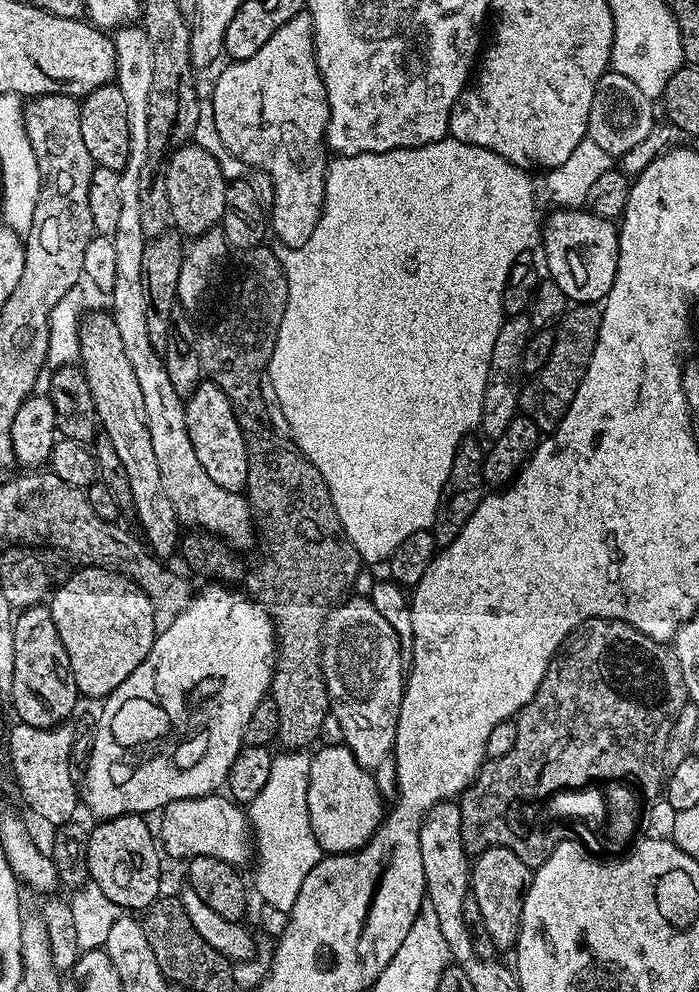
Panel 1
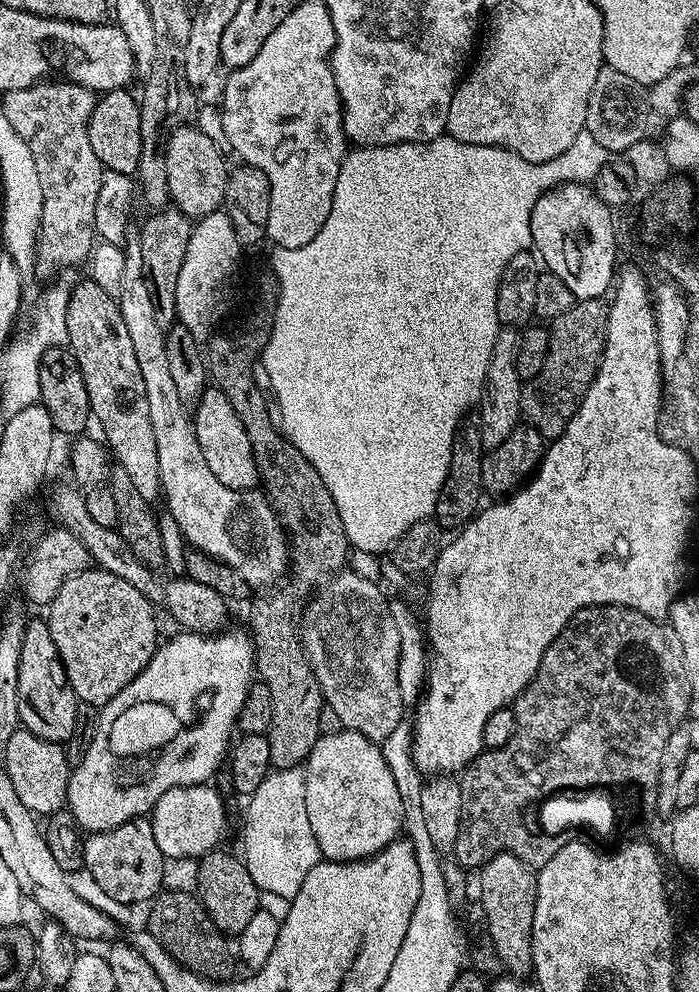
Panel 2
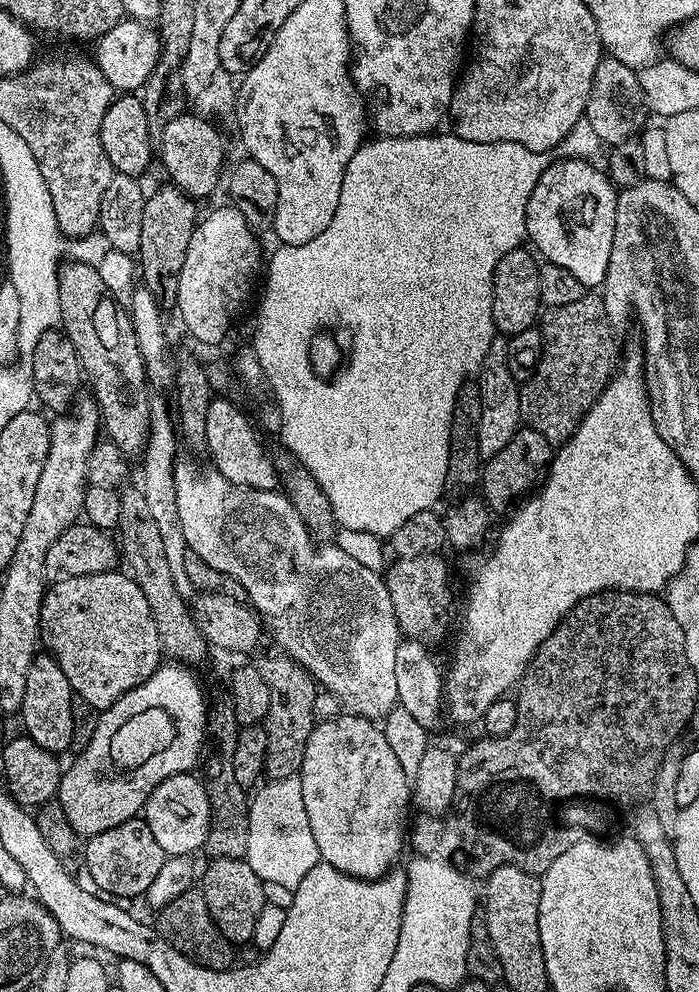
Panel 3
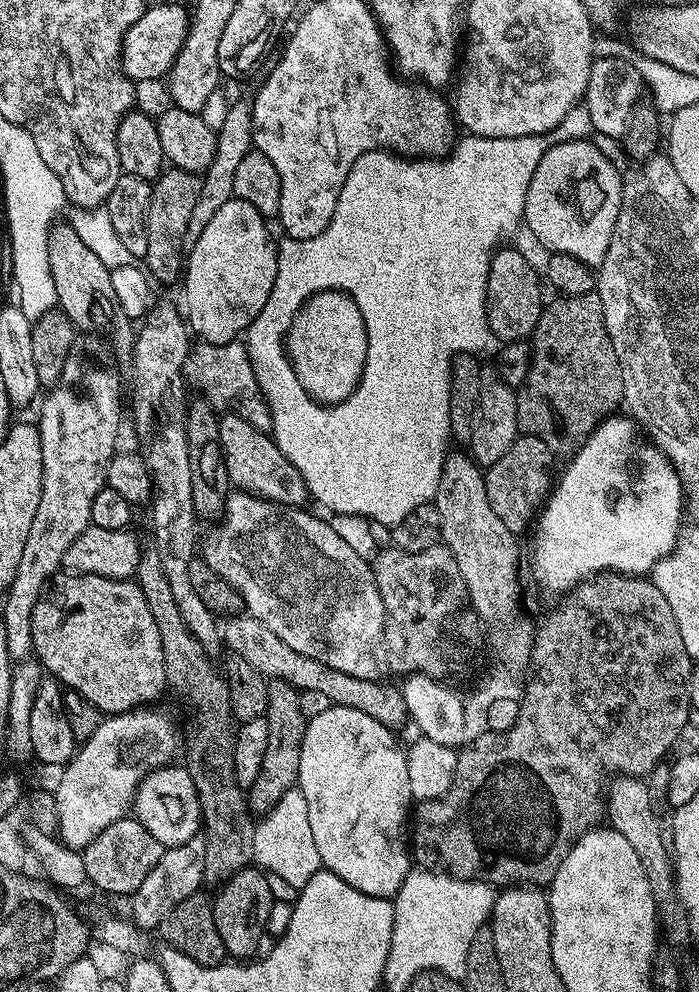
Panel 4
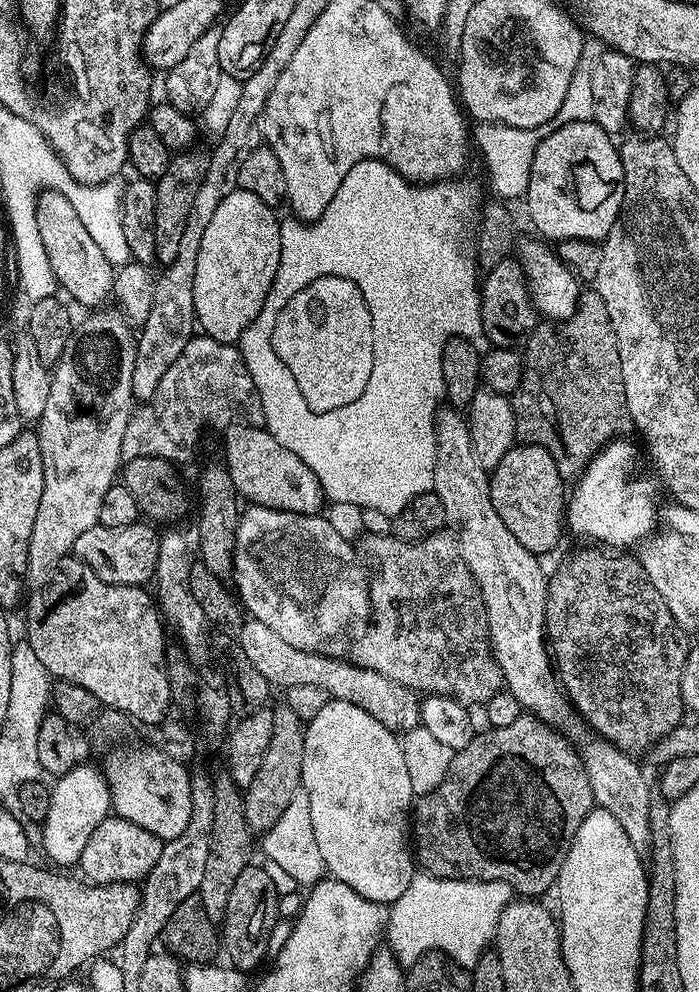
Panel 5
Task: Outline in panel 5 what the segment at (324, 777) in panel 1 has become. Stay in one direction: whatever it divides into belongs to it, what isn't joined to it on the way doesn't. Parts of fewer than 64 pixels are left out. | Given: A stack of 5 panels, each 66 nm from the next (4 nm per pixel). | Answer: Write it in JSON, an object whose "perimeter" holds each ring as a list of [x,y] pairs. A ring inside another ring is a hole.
{"perimeter":[[[329,699],[328,704],[323,706],[312,720],[307,721],[304,730],[304,753],[302,754],[300,782],[306,798],[310,798],[310,822],[314,826],[314,838],[318,841],[318,850],[322,853],[322,862],[327,875],[331,879],[340,880],[346,886],[350,886],[350,890],[362,894],[362,898],[375,904],[391,906],[398,898],[402,898],[406,886],[410,886],[412,877],[417,875],[418,868],[414,863],[414,848],[410,843],[410,817],[414,807],[414,793],[410,774],[406,770],[406,758],[402,754],[402,746],[397,733],[382,726],[381,722],[372,718],[365,710],[359,709],[358,706],[351,705],[346,701]]]}

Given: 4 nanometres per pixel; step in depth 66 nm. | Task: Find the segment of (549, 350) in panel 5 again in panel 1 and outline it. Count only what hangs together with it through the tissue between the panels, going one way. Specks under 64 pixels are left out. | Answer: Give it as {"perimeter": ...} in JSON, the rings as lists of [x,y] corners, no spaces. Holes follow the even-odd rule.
{"perimeter":[[[575,305],[567,309],[558,322],[558,331],[547,365],[535,373],[521,387],[520,407],[523,415],[528,415],[541,433],[555,431],[573,401],[577,387],[588,368],[594,346],[597,344],[598,330],[601,328],[601,309],[597,305]]]}

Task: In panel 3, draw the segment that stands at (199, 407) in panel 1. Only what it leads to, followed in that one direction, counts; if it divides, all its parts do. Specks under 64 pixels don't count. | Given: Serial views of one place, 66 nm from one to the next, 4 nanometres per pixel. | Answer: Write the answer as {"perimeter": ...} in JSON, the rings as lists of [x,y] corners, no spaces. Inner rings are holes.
{"perimeter":[[[213,398],[210,402],[210,408],[207,411],[206,419],[206,455],[208,454],[211,467],[222,474],[230,482],[238,486],[250,486],[254,490],[273,490],[277,487],[278,477],[273,467],[268,462],[271,459],[269,450],[262,443],[257,429],[248,413],[232,400],[225,398]]]}

